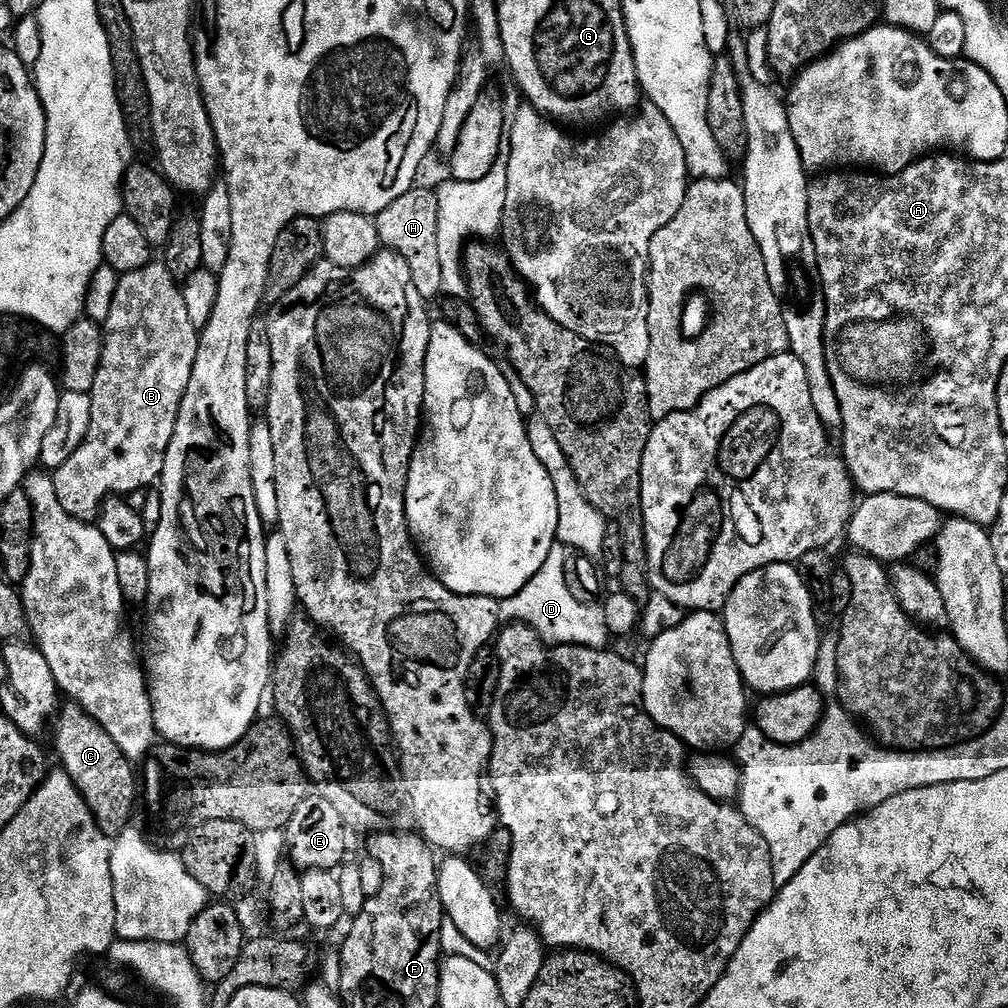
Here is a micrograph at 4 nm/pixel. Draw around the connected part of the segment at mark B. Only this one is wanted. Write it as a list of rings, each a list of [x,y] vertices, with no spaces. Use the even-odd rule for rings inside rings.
[[[153,262],[138,272],[125,272],[119,277],[116,297],[113,300],[112,313],[108,320],[102,324],[102,331],[104,333],[104,354],[100,363],[100,369],[98,370],[98,378],[94,382],[90,393],[93,404],[90,431],[86,441],[79,446],[73,456],[61,468],[55,469],[54,472],[56,489],[58,490],[58,502],[62,502],[62,506],[66,506],[66,510],[74,518],[89,522],[97,519],[105,500],[123,497],[125,494],[128,494],[124,492],[136,492],[139,488],[150,487],[151,484],[153,487],[159,481],[161,474],[164,472],[168,447],[174,438],[174,426],[178,422],[182,398],[190,386],[194,362],[198,358],[198,350],[200,349],[200,332],[194,326],[194,322],[190,322],[190,310],[186,310],[184,289],[178,283],[176,277],[173,276],[168,265],[163,262]]]

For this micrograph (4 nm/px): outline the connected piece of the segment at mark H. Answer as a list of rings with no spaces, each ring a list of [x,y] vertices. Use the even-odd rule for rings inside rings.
[[[413,186],[398,198],[398,202],[390,202],[390,206],[375,217],[374,223],[381,245],[406,258],[406,266],[410,266],[410,278],[414,278],[418,294],[422,294],[425,302],[432,302],[443,290],[442,263],[438,252],[439,198],[432,188],[420,187]]]

